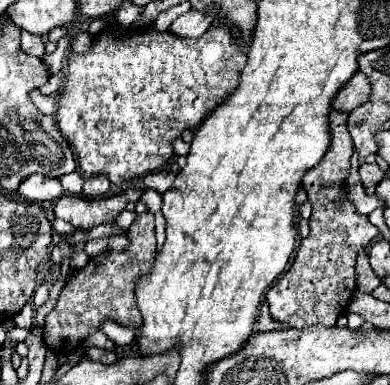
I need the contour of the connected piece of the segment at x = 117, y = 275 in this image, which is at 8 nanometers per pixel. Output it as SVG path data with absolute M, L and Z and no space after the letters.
M149 210L137 214L135 222L127 230L127 238L129 246L125 250L105 250L65 280L57 306L45 318L43 340L49 350L69 354L85 336L93 334L105 318L129 328L139 326L139 310L135 308L135 276L151 268L151 256L155 254L155 214Z

